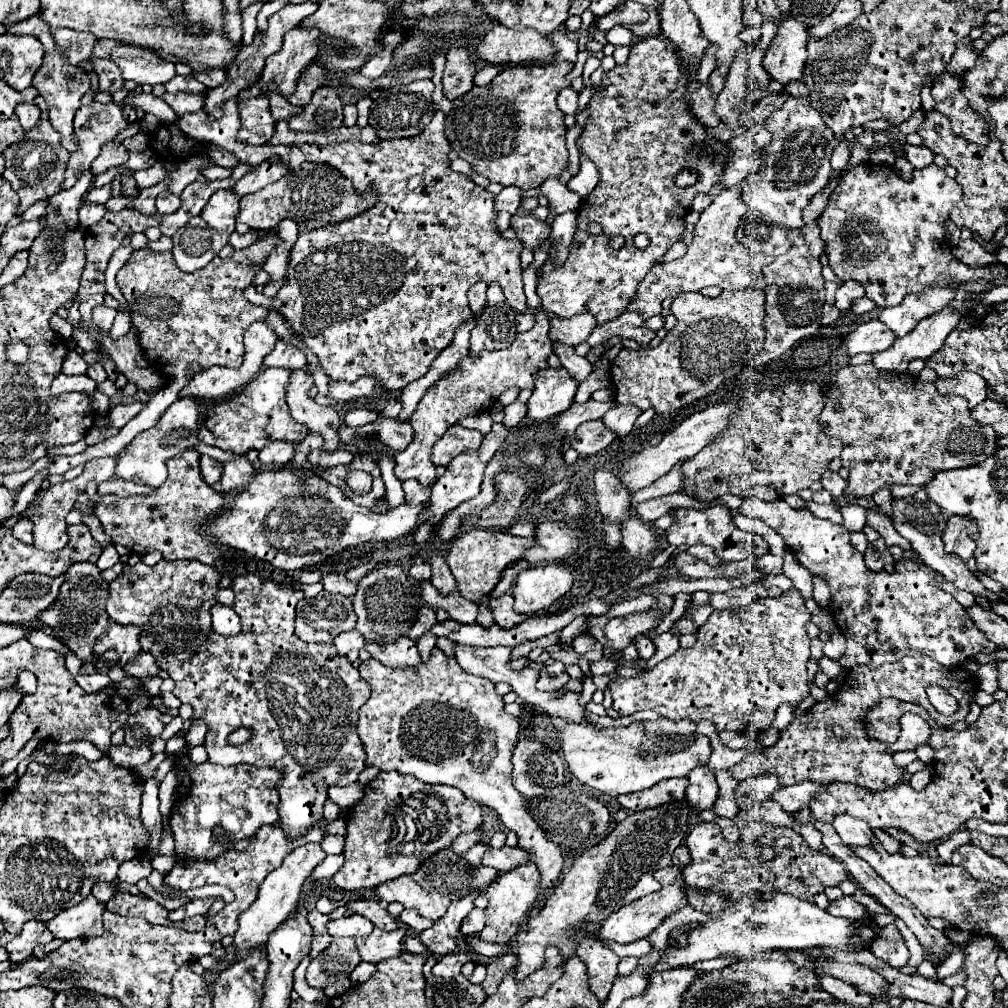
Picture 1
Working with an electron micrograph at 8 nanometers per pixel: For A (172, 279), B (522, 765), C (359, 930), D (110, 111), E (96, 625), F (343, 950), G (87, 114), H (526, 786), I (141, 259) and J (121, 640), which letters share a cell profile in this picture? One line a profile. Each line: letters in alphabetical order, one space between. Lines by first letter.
A I
B H
C
D G
E
F
J

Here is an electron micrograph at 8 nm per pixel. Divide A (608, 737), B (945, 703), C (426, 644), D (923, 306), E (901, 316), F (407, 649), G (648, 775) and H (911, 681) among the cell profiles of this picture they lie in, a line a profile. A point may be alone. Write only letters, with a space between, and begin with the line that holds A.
A G
B
C
D E
F
H

